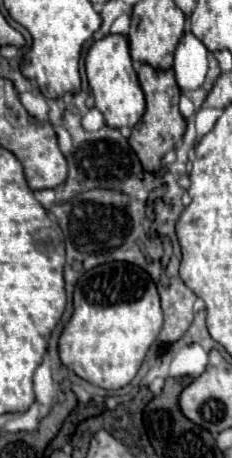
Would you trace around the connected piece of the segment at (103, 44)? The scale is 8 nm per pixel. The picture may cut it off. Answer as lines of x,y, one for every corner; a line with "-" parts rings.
109,34
109,36
97,40
87,52
85,72
87,72
91,92
95,96
95,106
103,112
105,122
111,128
123,128
123,126
133,128
145,112
145,94
143,94
137,74
133,70
127,36
125,34

